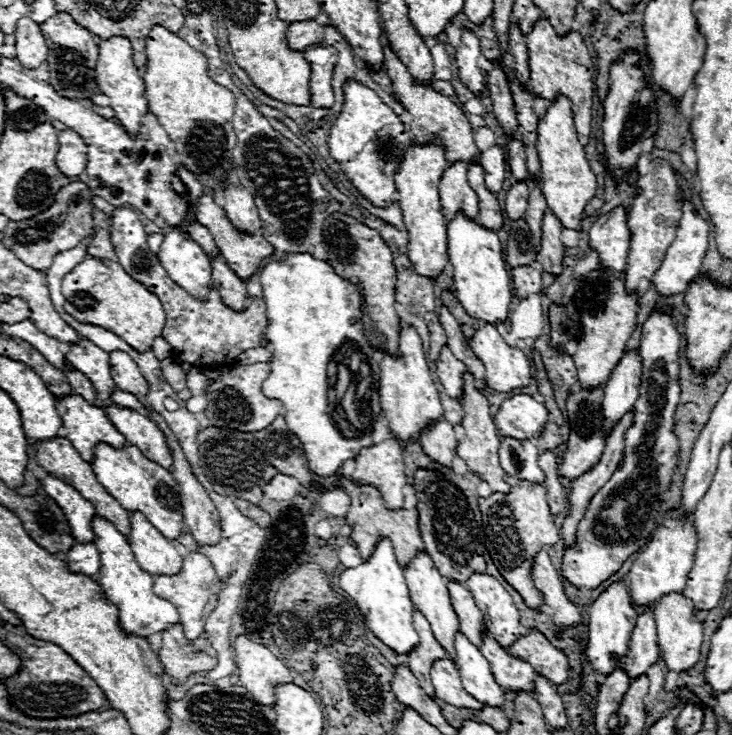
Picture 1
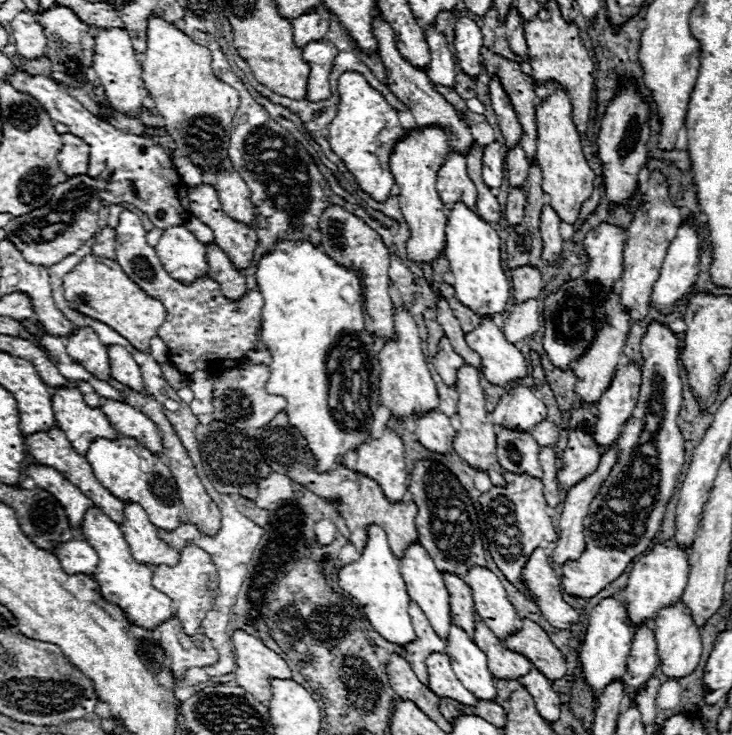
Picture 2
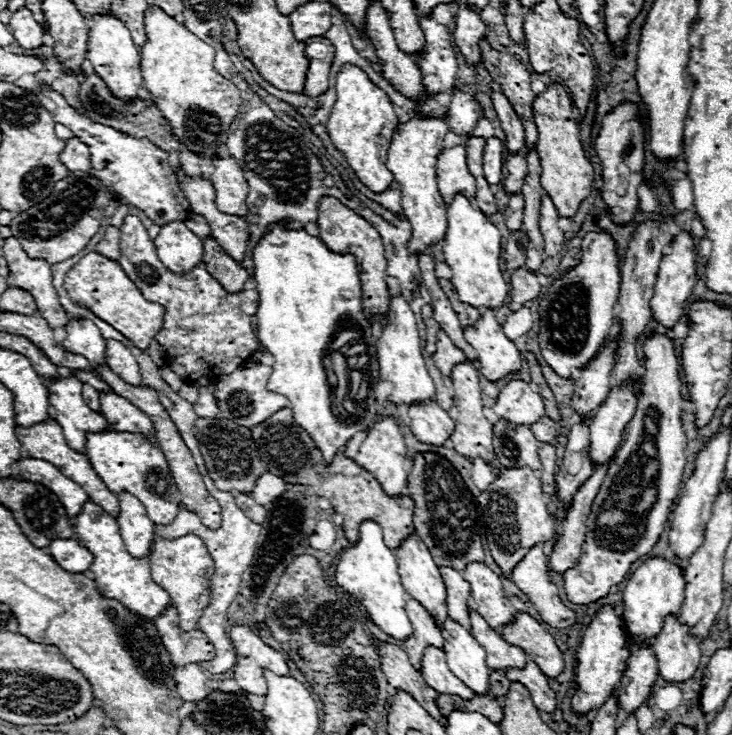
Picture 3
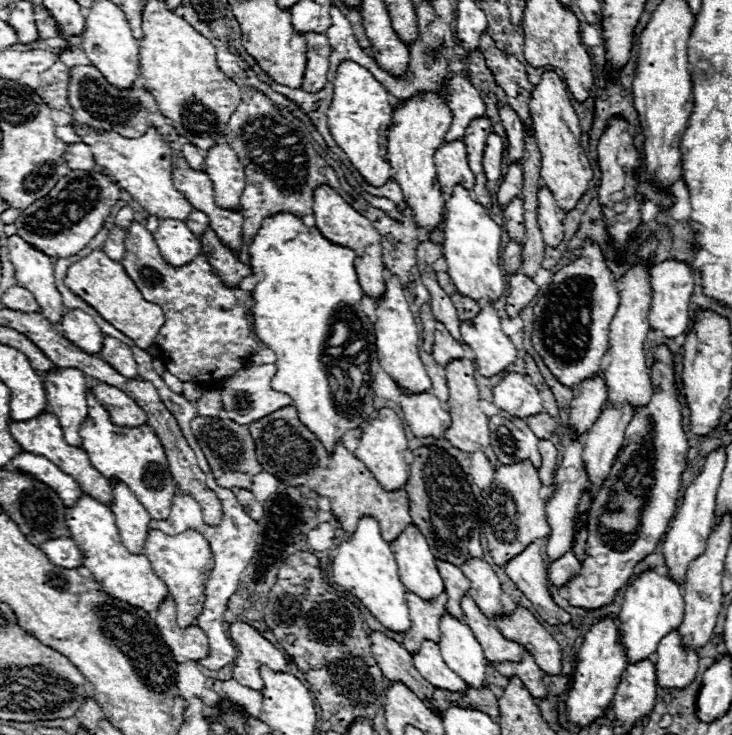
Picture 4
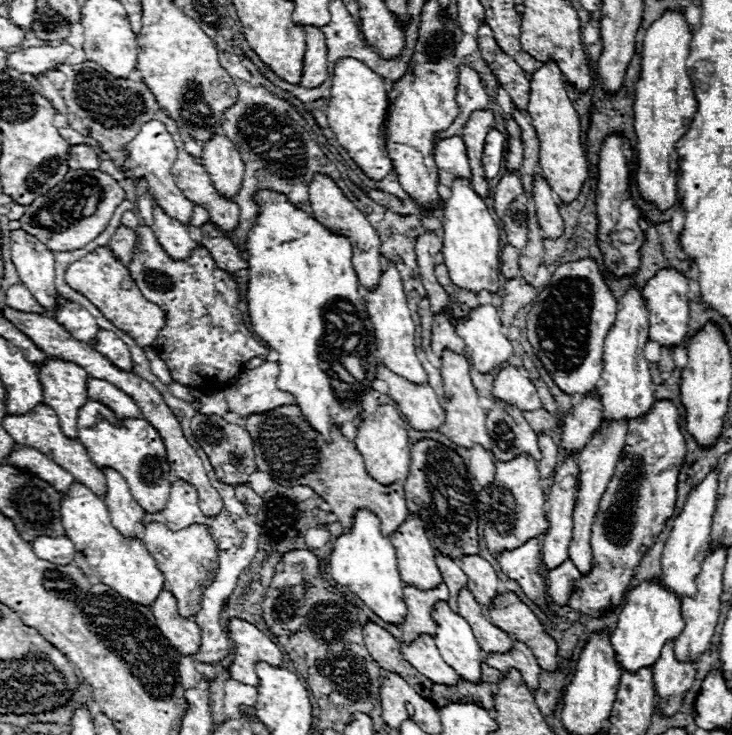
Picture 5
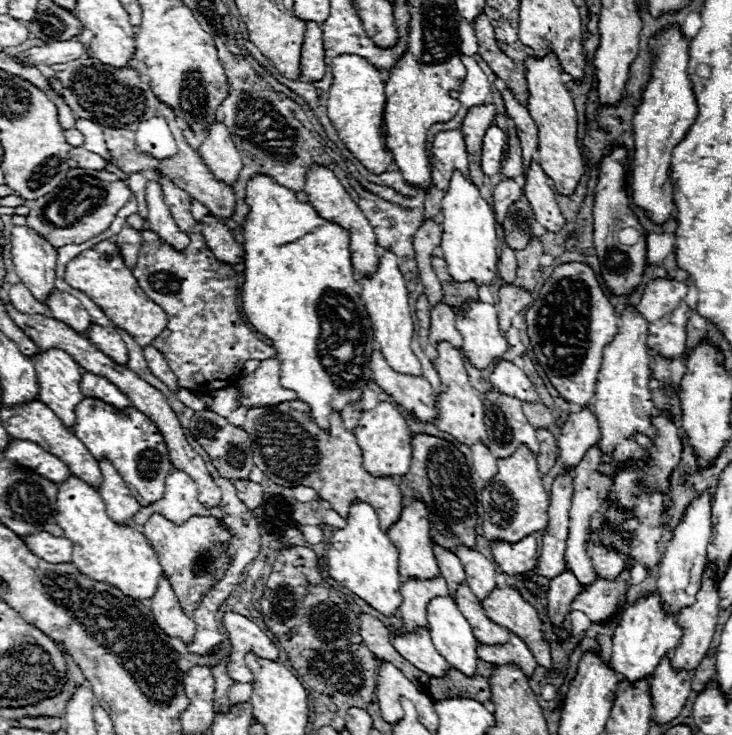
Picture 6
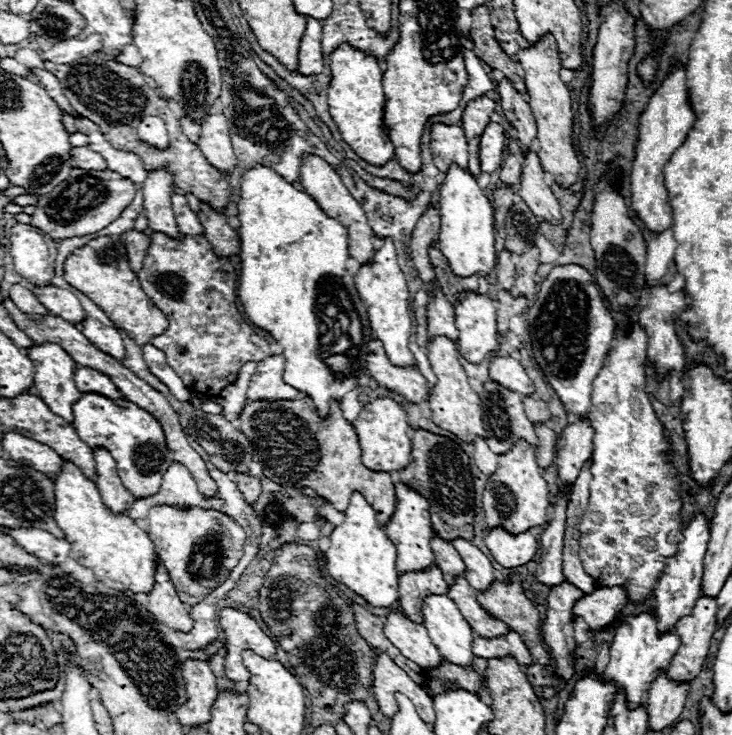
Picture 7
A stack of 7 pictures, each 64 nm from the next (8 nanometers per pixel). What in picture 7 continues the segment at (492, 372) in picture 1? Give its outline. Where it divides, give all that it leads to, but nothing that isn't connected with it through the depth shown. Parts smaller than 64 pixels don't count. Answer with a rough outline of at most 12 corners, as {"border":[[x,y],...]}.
{"border":[[464,294],[456,348],[472,364],[500,348],[496,302]]}

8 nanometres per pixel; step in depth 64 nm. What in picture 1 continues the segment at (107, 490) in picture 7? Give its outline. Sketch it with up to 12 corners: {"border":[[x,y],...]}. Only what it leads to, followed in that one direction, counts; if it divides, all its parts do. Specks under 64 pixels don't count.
{"border":[[140,512],[130,546],[152,576],[182,570],[182,556]]}

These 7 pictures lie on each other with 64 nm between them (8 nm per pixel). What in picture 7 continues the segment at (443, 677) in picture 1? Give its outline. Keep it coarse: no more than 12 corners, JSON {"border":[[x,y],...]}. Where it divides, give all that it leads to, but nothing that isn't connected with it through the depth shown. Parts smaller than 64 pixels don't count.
{"border":[[402,610],[384,622],[386,638],[420,668],[442,662],[422,624]]}

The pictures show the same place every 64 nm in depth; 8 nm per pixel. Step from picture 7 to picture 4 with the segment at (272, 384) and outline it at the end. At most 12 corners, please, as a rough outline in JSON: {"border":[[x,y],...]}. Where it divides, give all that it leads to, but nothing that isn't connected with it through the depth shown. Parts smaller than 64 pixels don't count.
{"border":[[274,364],[222,380],[224,416],[250,424],[290,406],[270,388]]}

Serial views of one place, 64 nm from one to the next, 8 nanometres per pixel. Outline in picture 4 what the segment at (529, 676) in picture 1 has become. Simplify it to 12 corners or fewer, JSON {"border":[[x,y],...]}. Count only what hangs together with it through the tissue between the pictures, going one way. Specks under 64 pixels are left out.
{"border":[[462,598],[464,620],[482,644],[488,662],[522,660],[522,646],[506,640],[478,610]]}

